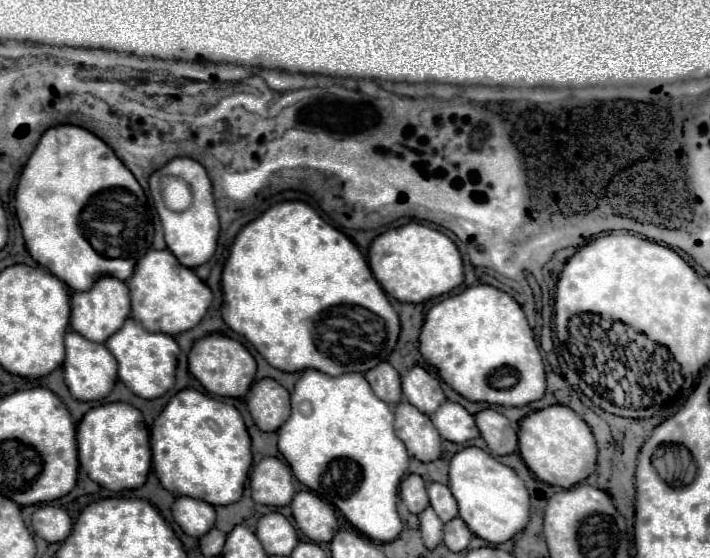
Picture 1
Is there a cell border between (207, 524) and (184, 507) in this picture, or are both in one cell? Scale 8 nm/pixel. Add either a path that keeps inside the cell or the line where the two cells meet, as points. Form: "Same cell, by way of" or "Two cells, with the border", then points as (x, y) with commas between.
Same cell, by way of (199, 521), (192, 513)

